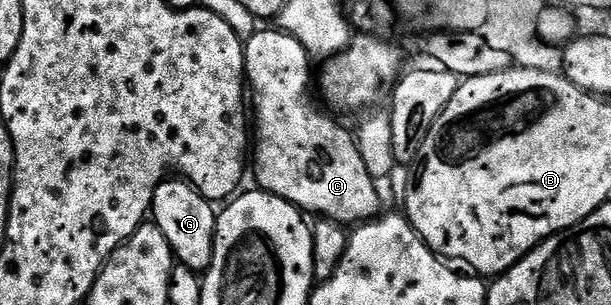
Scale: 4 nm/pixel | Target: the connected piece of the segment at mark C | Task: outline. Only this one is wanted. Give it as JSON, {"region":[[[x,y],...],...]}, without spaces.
{"region":[[[271,26],[264,28],[267,28],[264,32],[263,29],[255,31],[253,38],[245,42],[243,50],[243,71],[249,85],[249,100],[253,105],[253,172],[255,168],[258,187],[285,198],[304,214],[316,212],[316,217],[333,220],[336,224],[358,226],[376,219],[381,212],[380,185],[366,170],[356,137],[351,137],[333,117],[319,112],[315,105],[311,97],[313,64],[309,55],[301,42],[289,33]]]}

